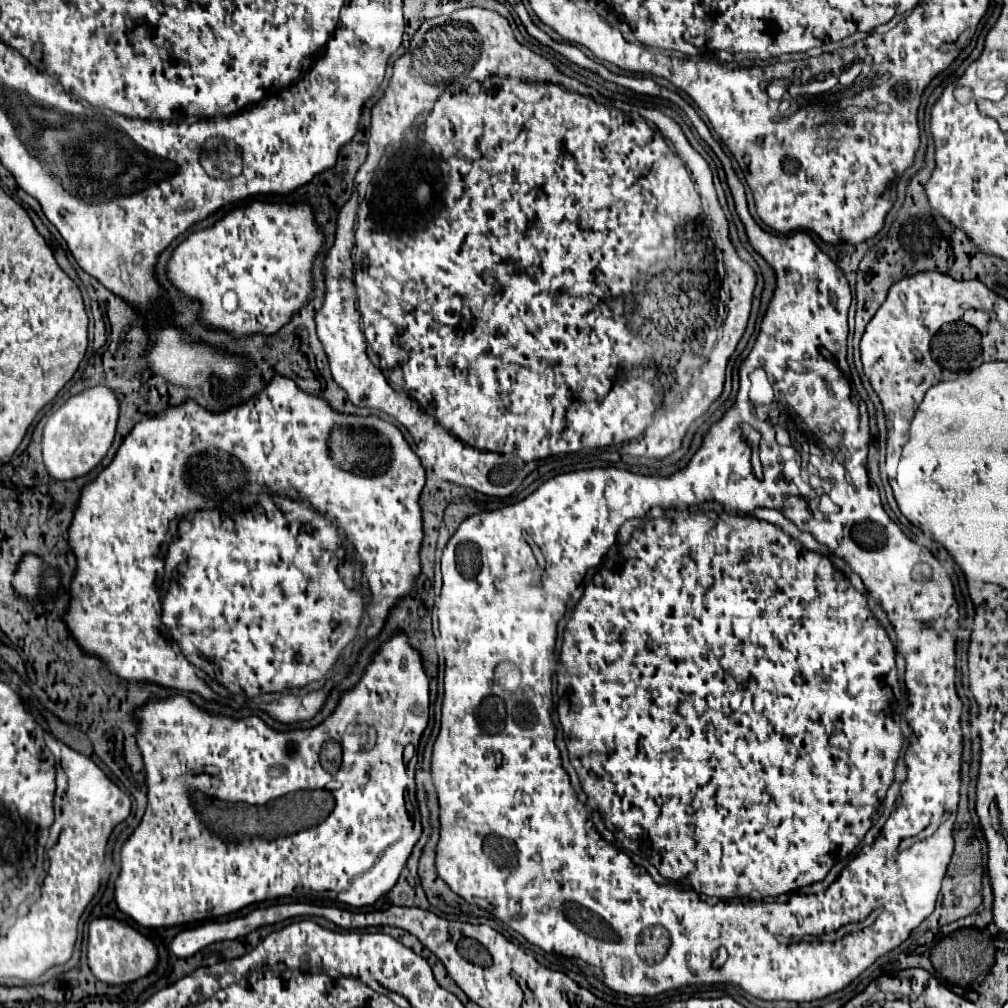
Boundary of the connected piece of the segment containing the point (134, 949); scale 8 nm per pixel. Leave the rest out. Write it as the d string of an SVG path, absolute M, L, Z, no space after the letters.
M98 917L89 923L87 959L93 975L99 981L105 981L109 985L121 985L147 977L157 967L159 953L149 937L141 935L137 929L129 927L126 922L113 917Z

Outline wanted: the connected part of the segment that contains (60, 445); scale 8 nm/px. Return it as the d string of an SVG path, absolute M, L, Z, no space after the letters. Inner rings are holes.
M95 385L69 397L69 401L47 419L43 429L43 461L47 471L57 479L73 479L95 469L115 439L117 417L119 401L107 385Z

